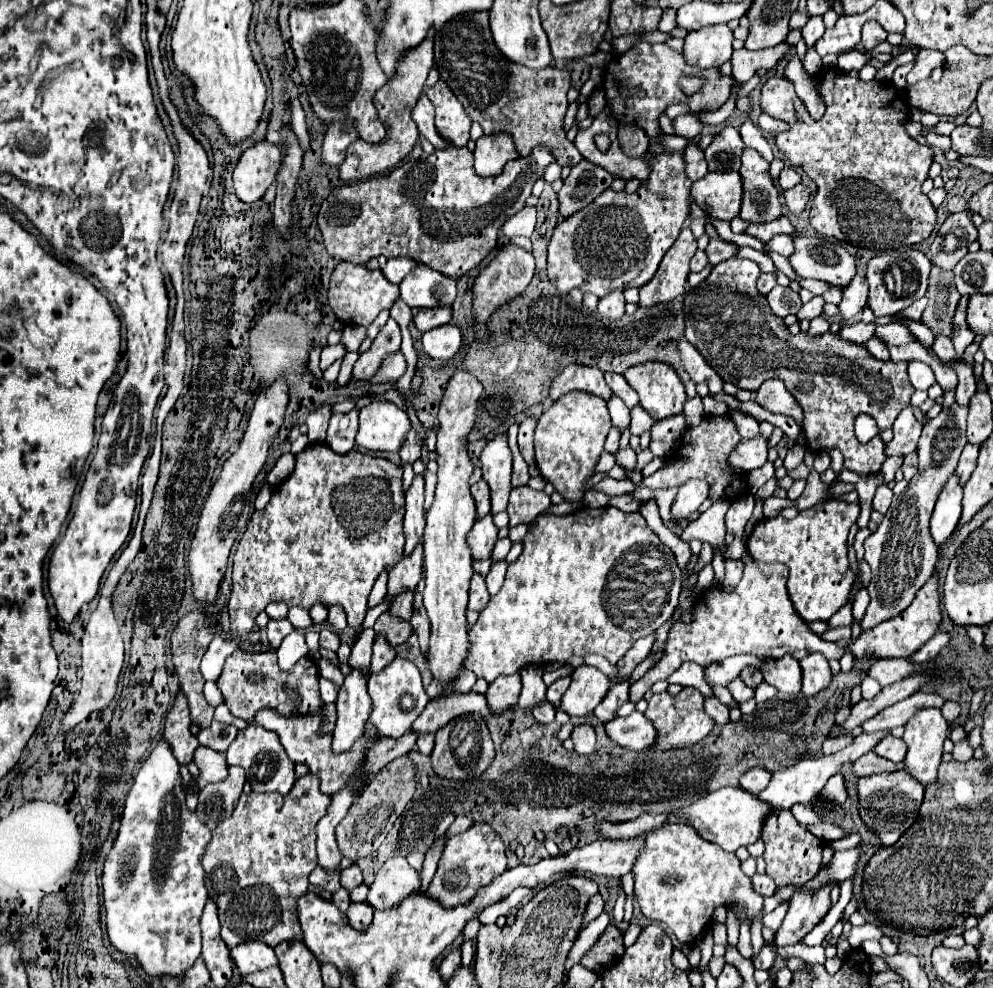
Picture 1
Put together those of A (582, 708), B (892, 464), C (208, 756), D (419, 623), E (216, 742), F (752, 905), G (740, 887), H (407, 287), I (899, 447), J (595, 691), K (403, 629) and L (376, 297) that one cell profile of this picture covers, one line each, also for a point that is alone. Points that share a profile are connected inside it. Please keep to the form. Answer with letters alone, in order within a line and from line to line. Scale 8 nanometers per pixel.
A J
B
C
D
E
F G
H
I
K
L

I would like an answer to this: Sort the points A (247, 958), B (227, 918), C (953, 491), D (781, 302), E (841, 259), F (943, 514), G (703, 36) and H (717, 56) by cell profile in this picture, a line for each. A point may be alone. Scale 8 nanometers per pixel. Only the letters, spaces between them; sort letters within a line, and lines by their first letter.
A
B
C F
D
E
G H

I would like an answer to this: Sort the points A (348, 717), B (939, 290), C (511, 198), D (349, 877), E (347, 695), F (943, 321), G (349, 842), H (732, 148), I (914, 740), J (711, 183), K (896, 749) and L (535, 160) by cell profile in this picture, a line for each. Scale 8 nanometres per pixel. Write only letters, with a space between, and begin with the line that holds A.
A E
B F
C L
D
G
H
I
J
K

